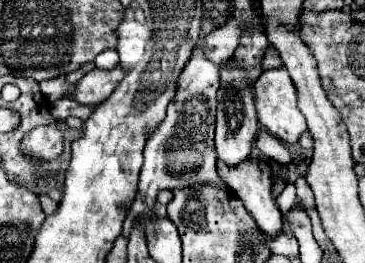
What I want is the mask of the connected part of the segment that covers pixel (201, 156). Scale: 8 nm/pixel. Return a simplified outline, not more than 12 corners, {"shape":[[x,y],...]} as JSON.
{"shape":[[194,50],[144,148],[140,192],[218,182],[220,66]]}

